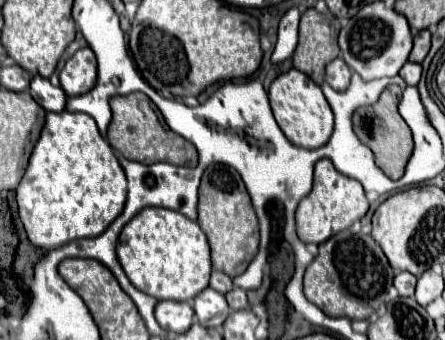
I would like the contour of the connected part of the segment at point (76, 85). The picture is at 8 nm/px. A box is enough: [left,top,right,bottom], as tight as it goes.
[59,48,97,96]

